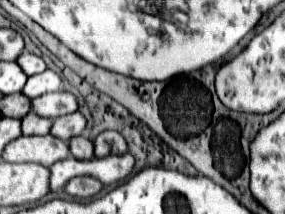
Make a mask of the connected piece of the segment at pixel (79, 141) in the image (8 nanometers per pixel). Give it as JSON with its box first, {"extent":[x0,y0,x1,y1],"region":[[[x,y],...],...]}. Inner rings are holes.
{"extent":[68,136,94,160],"region":[[[74,136],[68,140],[68,148],[70,148],[70,154],[78,160],[88,160],[94,156],[94,146],[92,146],[92,140],[84,138],[84,136]]]}

